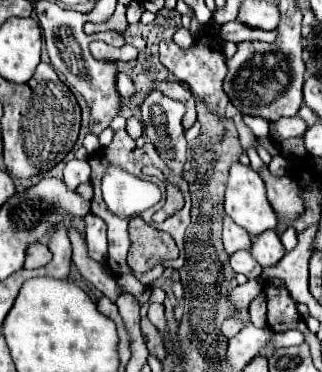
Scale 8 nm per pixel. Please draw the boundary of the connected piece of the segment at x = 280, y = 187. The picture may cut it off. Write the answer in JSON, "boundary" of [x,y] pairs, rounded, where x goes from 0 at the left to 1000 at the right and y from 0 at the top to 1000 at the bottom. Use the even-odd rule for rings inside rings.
{"boundary":[[[817,444],[804,454],[804,470],[811,470],[811,481],[829,497],[835,546],[854,562],[854,573],[866,578],[866,610],[860,610],[860,621],[879,626],[885,605],[873,599],[873,589],[904,594],[904,589],[916,589],[941,567],[941,540],[929,530],[929,497],[922,497],[916,481],[873,481],[873,476],[842,470],[829,444]]]}

